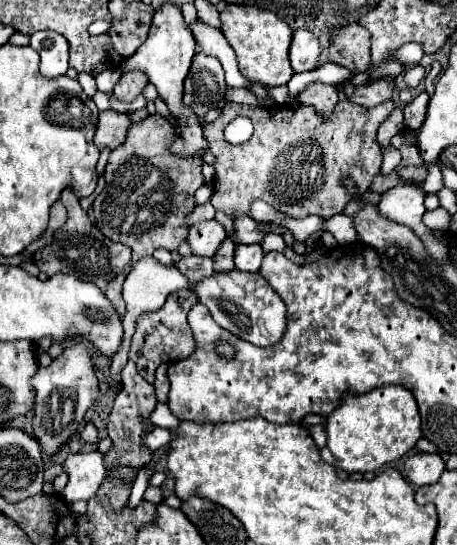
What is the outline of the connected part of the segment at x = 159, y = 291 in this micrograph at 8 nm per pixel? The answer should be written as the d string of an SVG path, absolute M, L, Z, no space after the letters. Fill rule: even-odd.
M155 257L139 259L137 265L131 269L131 273L127 275L127 279L125 279L125 283L123 283L123 299L125 299L125 303L127 303L127 315L123 317L123 331L125 331L125 335L123 335L123 341L121 341L121 345L119 345L117 355L113 355L113 363L111 363L111 377L113 377L113 379L119 381L119 373L121 373L121 369L125 367L125 363L127 363L127 359L129 359L127 355L129 355L129 347L131 347L131 337L133 337L133 333L135 333L135 331L133 331L133 323L137 321L137 317L143 315L143 313L159 311L159 309L165 305L167 297L169 297L173 291L177 291L177 289L192 290L191 281L189 281L177 267L165 267L165 265L161 265Z

